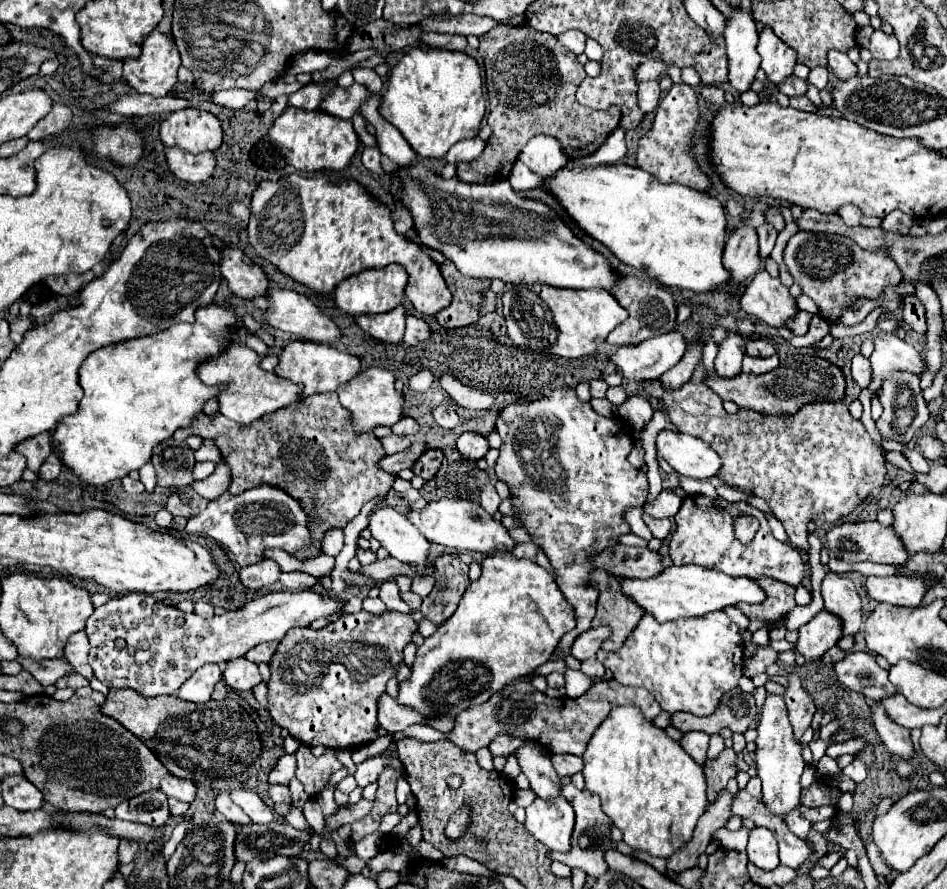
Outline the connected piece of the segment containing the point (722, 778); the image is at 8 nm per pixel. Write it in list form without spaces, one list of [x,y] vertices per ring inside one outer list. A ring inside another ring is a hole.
[[[724,748],[716,760],[712,760],[704,766],[704,774],[706,774],[706,782],[708,782],[708,802],[716,798],[716,792],[726,788],[728,780],[732,776],[736,776],[736,772],[738,772],[736,752],[732,748]]]

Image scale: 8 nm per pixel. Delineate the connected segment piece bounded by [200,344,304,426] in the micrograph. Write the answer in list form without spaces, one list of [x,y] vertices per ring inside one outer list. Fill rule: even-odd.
[[[230,344],[218,358],[212,358],[200,366],[200,380],[204,384],[222,384],[228,382],[230,386],[218,396],[220,402],[220,414],[226,418],[238,422],[238,424],[252,424],[264,414],[272,414],[280,408],[300,404],[304,400],[302,396],[302,384],[294,384],[286,378],[276,376],[274,372],[266,372],[260,366],[262,356],[250,350],[244,344]]]

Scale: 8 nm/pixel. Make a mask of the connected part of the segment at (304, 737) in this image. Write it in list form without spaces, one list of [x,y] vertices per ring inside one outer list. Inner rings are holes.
[[[358,612],[358,614],[342,614],[340,618],[336,618],[334,622],[328,622],[324,628],[316,630],[312,636],[310,636],[310,628],[296,628],[292,632],[288,632],[280,644],[278,644],[278,650],[276,654],[272,656],[270,660],[270,680],[268,680],[268,710],[270,710],[270,716],[272,720],[286,728],[296,740],[300,740],[302,744],[306,746],[326,746],[326,748],[354,748],[354,746],[360,746],[360,744],[366,744],[366,742],[372,742],[376,738],[376,728],[378,728],[378,720],[376,720],[376,702],[380,698],[380,694],[384,692],[384,686],[386,682],[396,674],[398,670],[398,664],[402,662],[402,650],[404,646],[412,640],[412,632],[418,628],[418,624],[408,616],[408,614],[400,614],[400,612],[384,612],[382,616],[374,616],[374,614],[368,614],[368,612]]]

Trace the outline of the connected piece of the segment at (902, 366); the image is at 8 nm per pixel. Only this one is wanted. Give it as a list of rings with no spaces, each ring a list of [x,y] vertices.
[[[872,330],[874,336],[874,352],[870,356],[872,362],[872,382],[868,384],[868,390],[874,394],[882,388],[882,382],[892,376],[894,372],[910,372],[922,378],[928,364],[922,358],[922,352],[910,346],[908,342],[886,334],[882,330]]]

